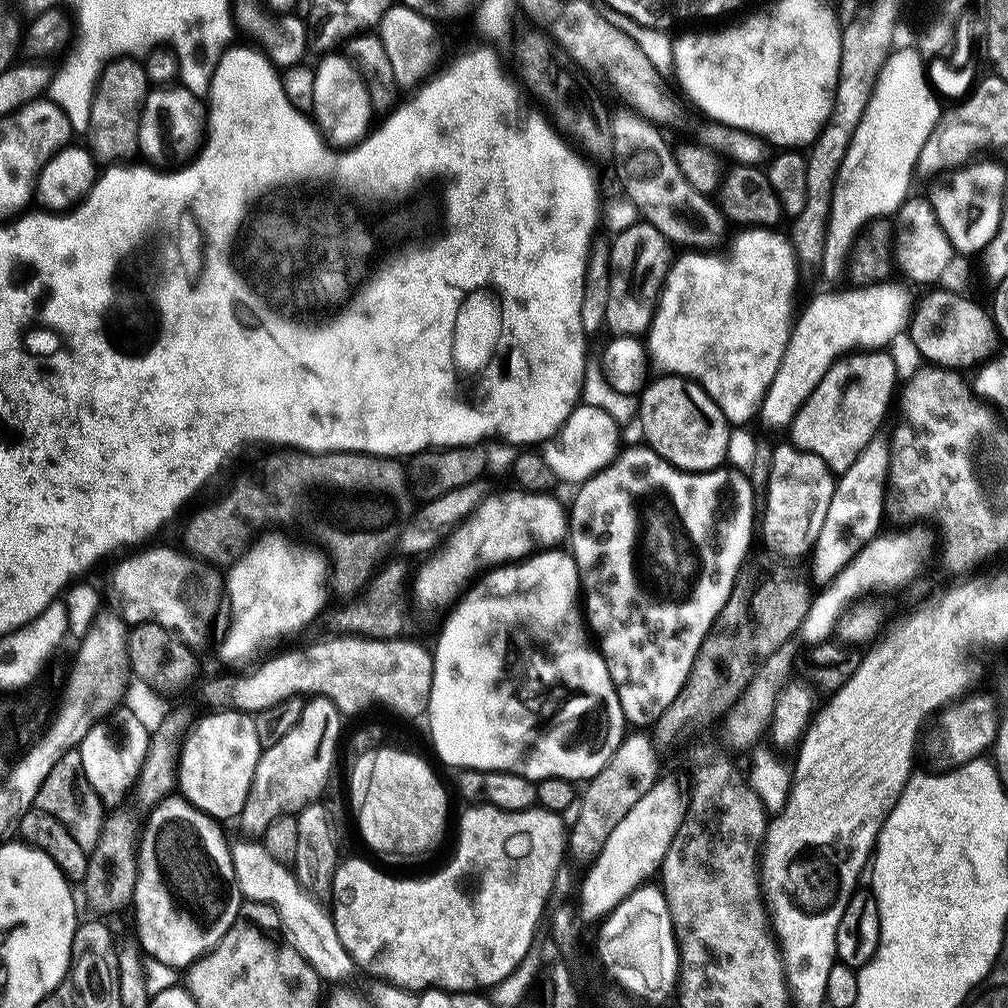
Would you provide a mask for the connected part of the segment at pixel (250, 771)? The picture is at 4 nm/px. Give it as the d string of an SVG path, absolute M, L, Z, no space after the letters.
M224 710L228 712L212 712L200 721L195 721L191 730L185 735L180 745L180 762L178 765L178 792L184 799L192 803L195 808L213 816L215 820L227 822L235 821L242 814L246 806L246 798L250 794L250 786L254 782L254 770L258 770L260 753L256 721L247 712Z

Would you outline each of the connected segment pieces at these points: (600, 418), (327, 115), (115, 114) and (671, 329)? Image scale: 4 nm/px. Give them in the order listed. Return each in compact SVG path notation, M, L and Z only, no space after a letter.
M581 402L566 418L560 431L551 440L544 441L542 445L544 461L550 466L550 470L554 470L557 481L579 486L616 459L622 448L620 432L621 425L617 424L614 418L610 418L606 410L598 410Z
M328 54L323 57L321 64L315 65L316 73L314 74L314 106L311 115L314 117L314 123L320 130L320 135L337 150L353 148L359 144L365 136L368 135L374 124L374 113L370 94L364 85L364 79L360 77L360 72L356 65L344 54Z
M136 58L112 61L100 77L96 97L90 106L90 122L86 133L87 147L104 166L116 166L133 159L140 152L140 115L150 91L150 81L143 63Z
M748 226L743 229L744 232L736 241L731 241L732 250L728 256L716 256L720 254L709 254L704 250L688 250L683 254L677 255L673 259L672 266L669 268L664 279L664 288L660 292L660 300L656 303L656 313L652 319L652 325L649 326L646 333L646 347L653 365L660 367L661 373L669 376L684 376L687 380L692 380L695 384L700 384L714 402L722 410L722 414L728 419L729 425L748 424L754 421L760 415L760 404L764 401L764 395L768 392L770 382L774 382L774 374L778 374L778 362L782 362L782 354L788 345L788 339L792 333L794 323L794 308L792 312L792 303L796 300L796 279L799 278L801 269L798 267L796 252L792 249L791 239L784 236L780 230L772 228L762 228L759 226Z

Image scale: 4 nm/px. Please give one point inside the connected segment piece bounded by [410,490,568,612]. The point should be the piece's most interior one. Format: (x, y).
(505, 528)

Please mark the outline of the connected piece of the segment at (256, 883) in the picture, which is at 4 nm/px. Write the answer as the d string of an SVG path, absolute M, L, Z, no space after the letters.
M244 838L241 844L233 843L232 861L234 862L234 872L236 881L240 887L241 897L245 901L248 900L269 900L276 907L276 912L280 915L280 924L284 927L284 932L288 935L287 941L296 949L297 955L303 957L308 965L320 975L321 981L336 980L332 982L340 982L344 975L350 969L350 957L348 951L342 946L342 942L338 938L338 930L336 924L332 921L329 909L324 908L319 899L314 897L296 881L295 871L287 864L279 864L274 862L274 858L270 858L270 854L266 854L263 843L253 842L251 839Z

